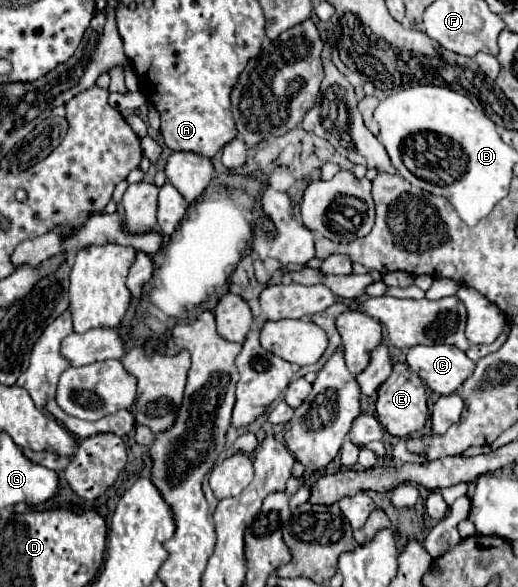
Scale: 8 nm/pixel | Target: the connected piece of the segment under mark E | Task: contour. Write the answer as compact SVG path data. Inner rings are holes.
M395 363L391 377L383 387L379 389L375 407L377 407L377 419L385 427L385 431L393 437L409 437L417 431L421 431L429 419L429 409L425 403L425 389L423 381L403 363Z

